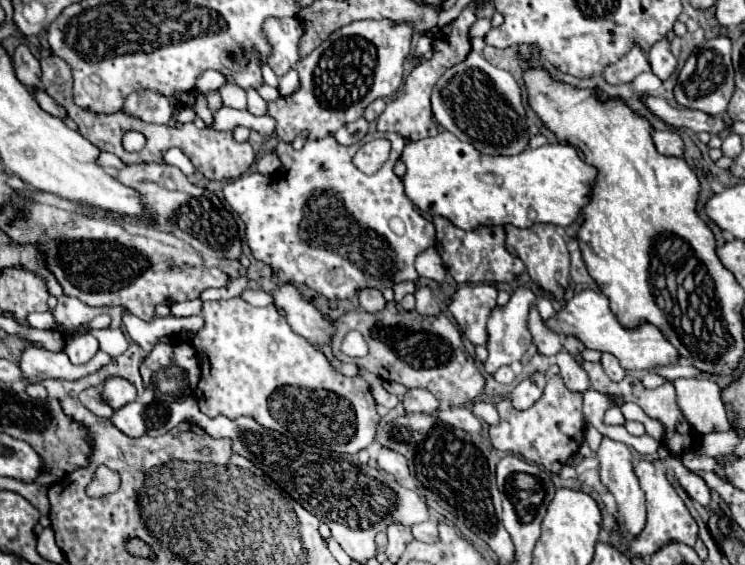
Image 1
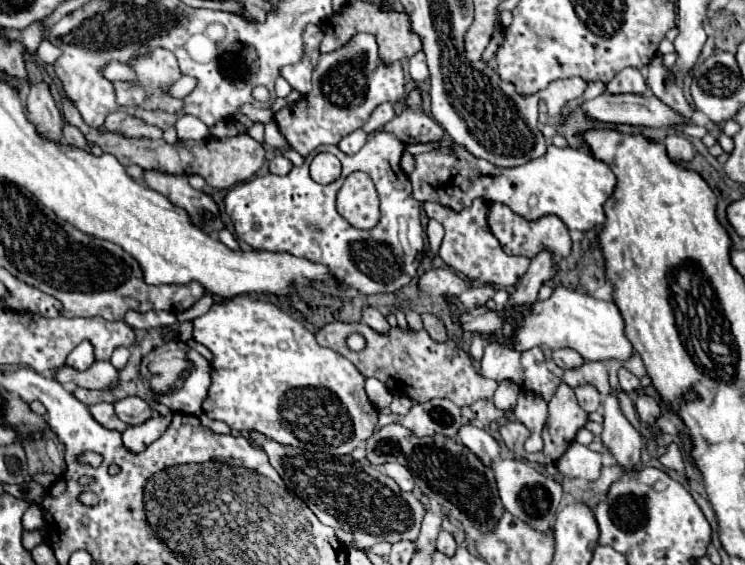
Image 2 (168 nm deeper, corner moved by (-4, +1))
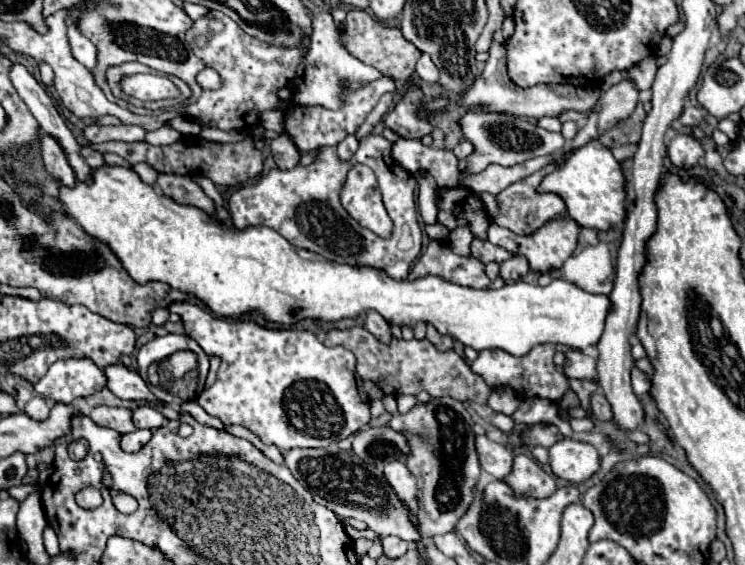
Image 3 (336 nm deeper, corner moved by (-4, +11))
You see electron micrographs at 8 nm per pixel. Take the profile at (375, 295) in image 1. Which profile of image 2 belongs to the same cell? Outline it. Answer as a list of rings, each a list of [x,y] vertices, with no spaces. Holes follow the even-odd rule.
[[[365,306],[363,308],[363,322],[367,326],[371,326],[373,330],[377,330],[377,332],[387,332],[389,330],[387,318],[375,306]]]

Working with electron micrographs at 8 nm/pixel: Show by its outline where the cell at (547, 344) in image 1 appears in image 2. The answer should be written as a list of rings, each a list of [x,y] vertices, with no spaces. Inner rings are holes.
[[[571,348],[553,350],[553,360],[561,368],[575,368],[575,366],[581,366],[583,364],[583,358],[575,350],[571,350]]]

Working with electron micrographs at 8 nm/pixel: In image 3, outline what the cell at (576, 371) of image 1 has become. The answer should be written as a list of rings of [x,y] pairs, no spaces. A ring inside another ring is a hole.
[[[595,392],[591,396],[591,410],[595,414],[597,420],[601,422],[611,422],[613,420],[613,412],[611,412],[611,404],[607,402],[607,398],[601,392]]]

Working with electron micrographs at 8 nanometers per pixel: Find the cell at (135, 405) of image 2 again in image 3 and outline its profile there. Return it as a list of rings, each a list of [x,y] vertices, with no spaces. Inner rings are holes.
[[[149,404],[145,406],[139,406],[135,412],[133,412],[133,422],[137,428],[147,428],[147,430],[157,430],[165,424],[165,418]]]

